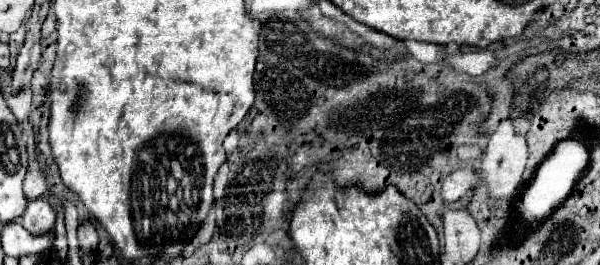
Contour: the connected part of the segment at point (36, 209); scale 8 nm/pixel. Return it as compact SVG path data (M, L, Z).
M35 199L27 205L25 213L19 217L19 223L31 233L53 231L55 227L55 211L45 199Z

